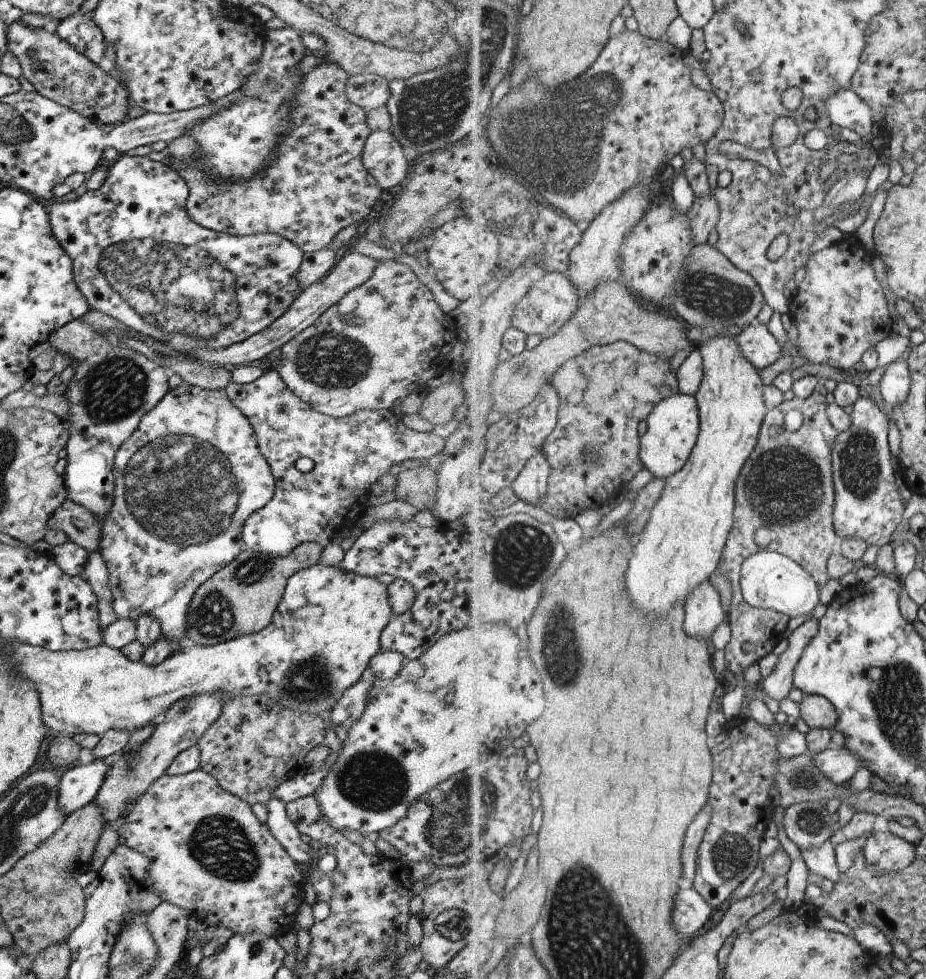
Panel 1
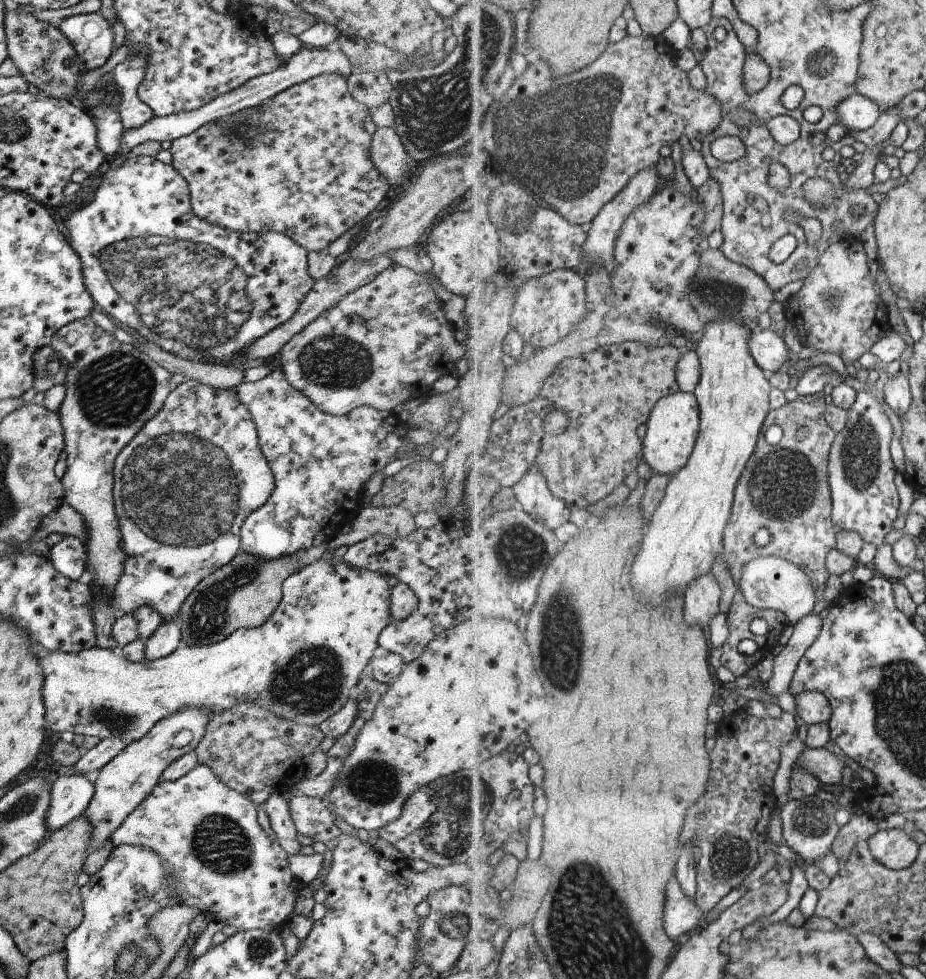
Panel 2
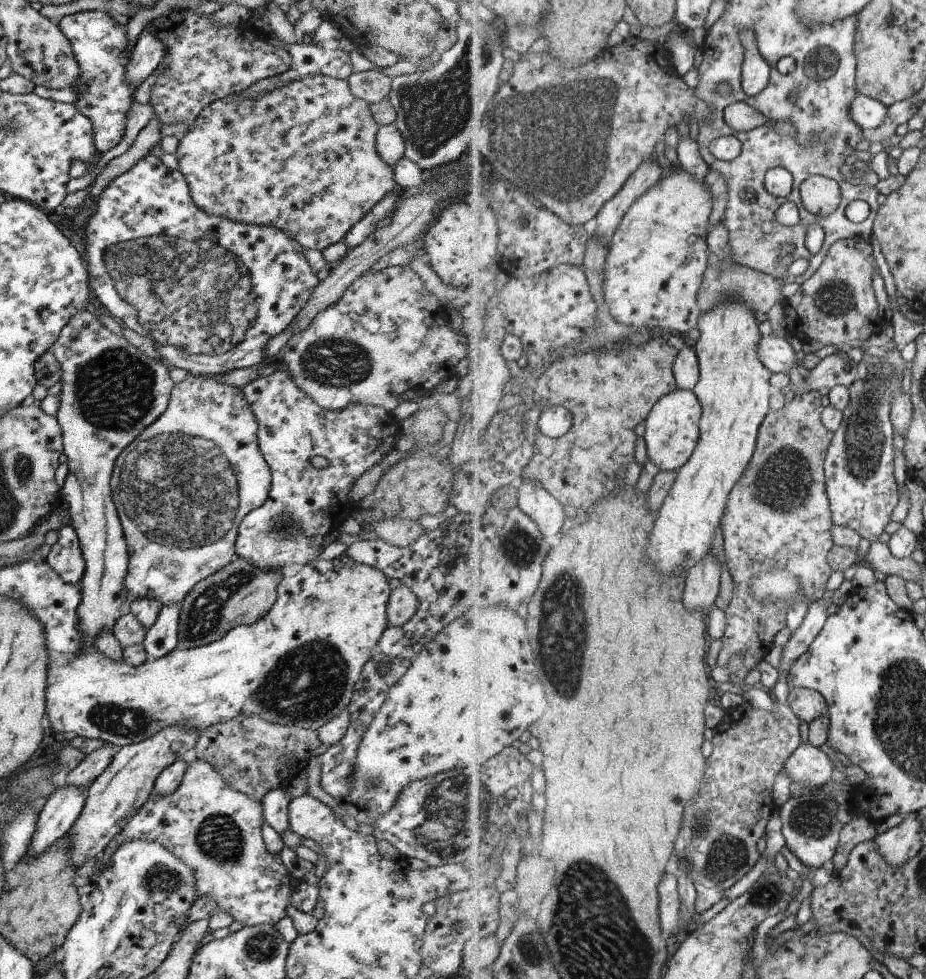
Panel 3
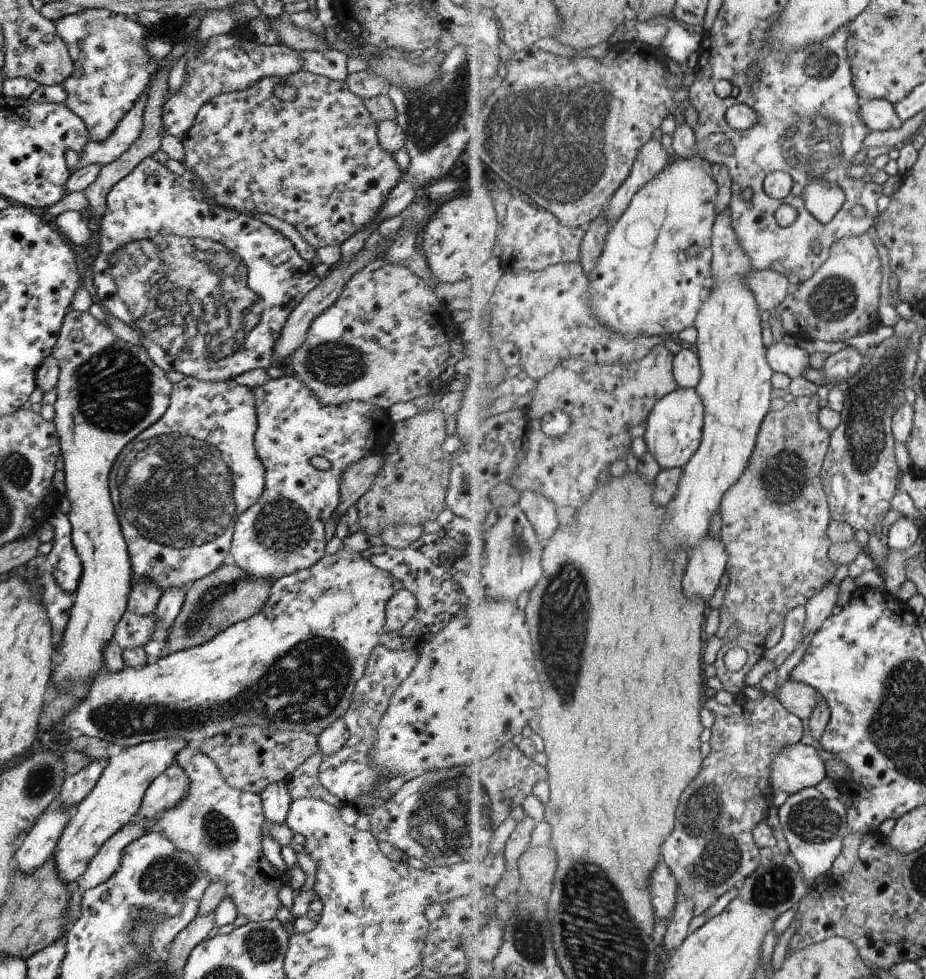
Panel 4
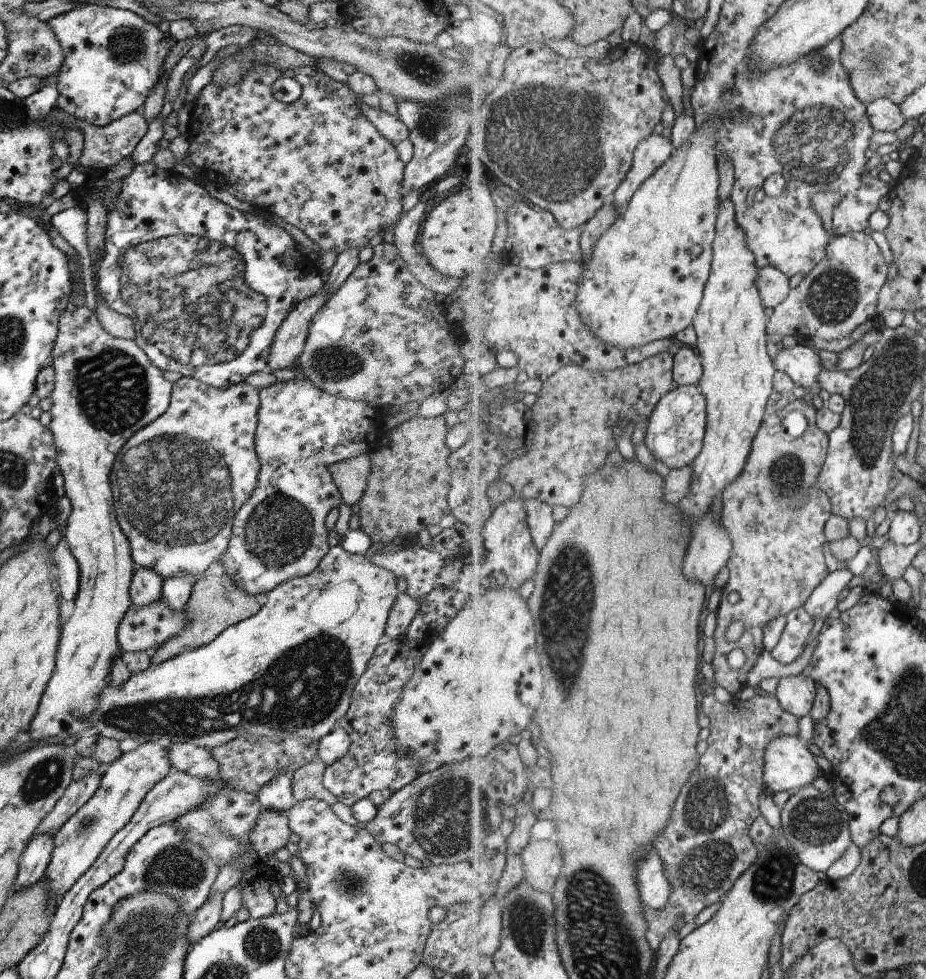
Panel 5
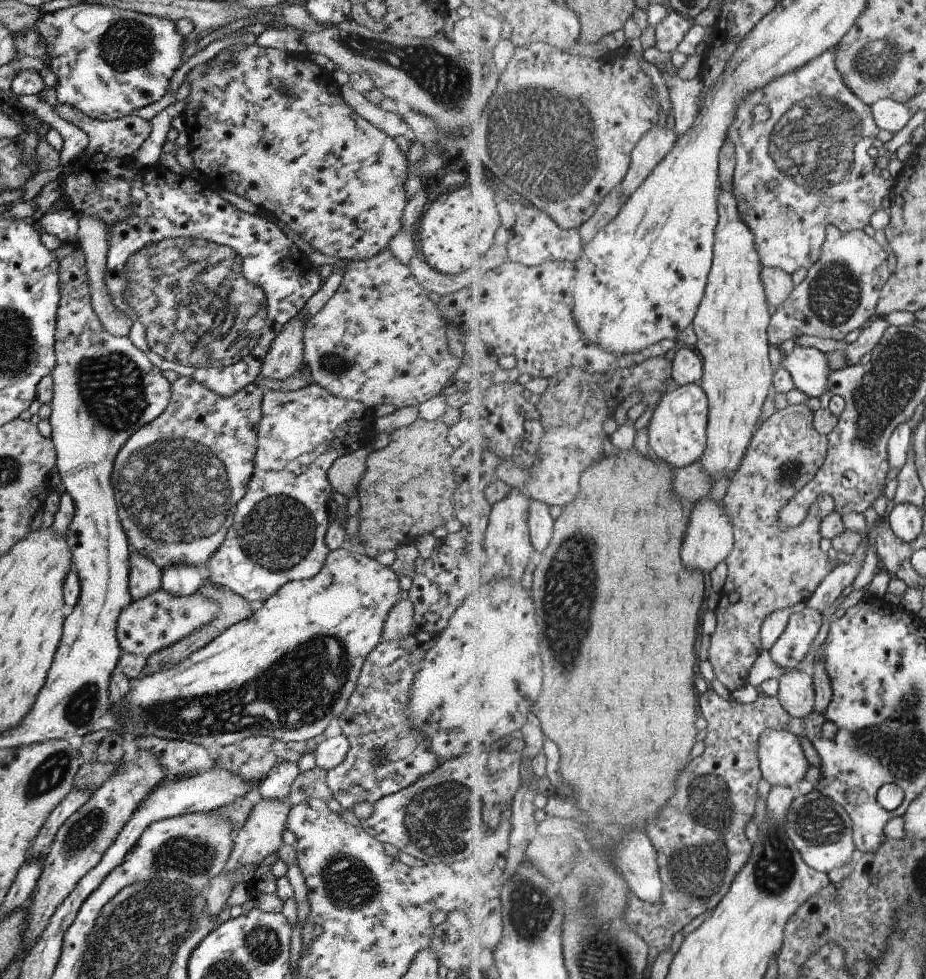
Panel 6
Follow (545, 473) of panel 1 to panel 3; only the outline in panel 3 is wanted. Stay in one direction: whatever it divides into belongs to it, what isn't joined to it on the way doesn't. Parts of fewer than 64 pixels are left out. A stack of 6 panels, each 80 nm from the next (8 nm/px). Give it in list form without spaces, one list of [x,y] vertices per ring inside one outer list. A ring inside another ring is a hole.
[[[524,480],[519,486],[518,504],[541,529],[544,536],[555,536],[567,518],[566,508],[536,480]]]

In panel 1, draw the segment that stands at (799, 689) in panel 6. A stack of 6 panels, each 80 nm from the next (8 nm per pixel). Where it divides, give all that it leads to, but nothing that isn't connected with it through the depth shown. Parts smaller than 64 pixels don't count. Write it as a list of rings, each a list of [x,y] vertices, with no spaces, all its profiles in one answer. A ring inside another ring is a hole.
[[[806,695],[800,702],[800,718],[811,729],[835,729],[839,716],[835,705],[823,695]]]

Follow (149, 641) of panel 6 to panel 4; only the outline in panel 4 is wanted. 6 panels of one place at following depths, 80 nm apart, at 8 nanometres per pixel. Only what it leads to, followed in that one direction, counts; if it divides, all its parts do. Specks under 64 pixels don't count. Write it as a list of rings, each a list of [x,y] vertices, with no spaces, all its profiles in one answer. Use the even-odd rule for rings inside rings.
[[[126,610],[115,625],[112,640],[121,650],[142,647],[151,640],[155,629],[155,612],[138,615]]]

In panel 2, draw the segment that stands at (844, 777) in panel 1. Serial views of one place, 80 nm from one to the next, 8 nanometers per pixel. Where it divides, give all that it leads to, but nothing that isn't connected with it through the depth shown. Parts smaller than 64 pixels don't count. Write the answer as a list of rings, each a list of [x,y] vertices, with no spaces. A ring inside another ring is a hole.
[[[805,744],[804,751],[798,758],[796,766],[807,769],[823,784],[840,784],[841,778],[843,778],[843,768],[846,765],[838,755],[829,752],[827,748],[812,749]]]

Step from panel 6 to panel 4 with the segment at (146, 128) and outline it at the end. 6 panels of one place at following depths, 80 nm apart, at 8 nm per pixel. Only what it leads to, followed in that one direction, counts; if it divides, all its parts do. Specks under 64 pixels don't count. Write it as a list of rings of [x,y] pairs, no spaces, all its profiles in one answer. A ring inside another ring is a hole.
[[[146,90],[139,94],[134,106],[126,112],[117,126],[103,140],[89,139],[84,144],[84,149],[78,154],[81,156],[81,166],[99,164],[102,167],[109,164],[119,158],[128,149],[128,146],[139,138],[146,96]]]

